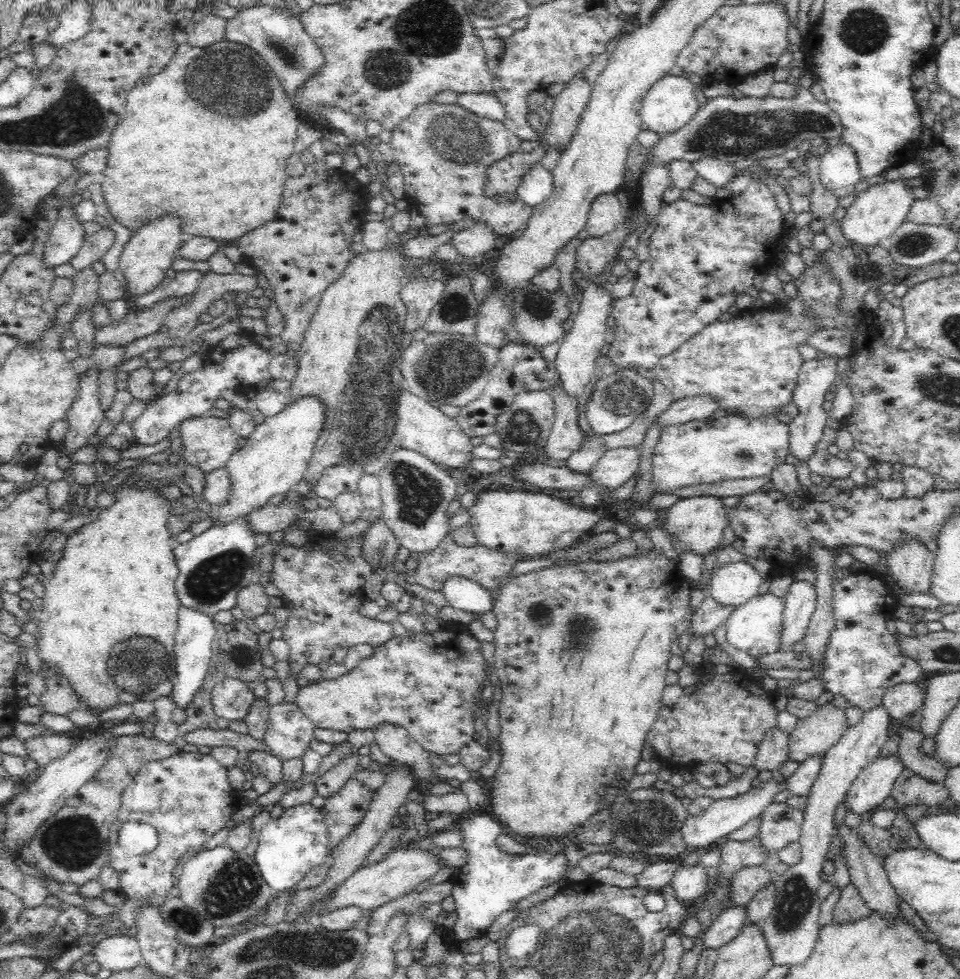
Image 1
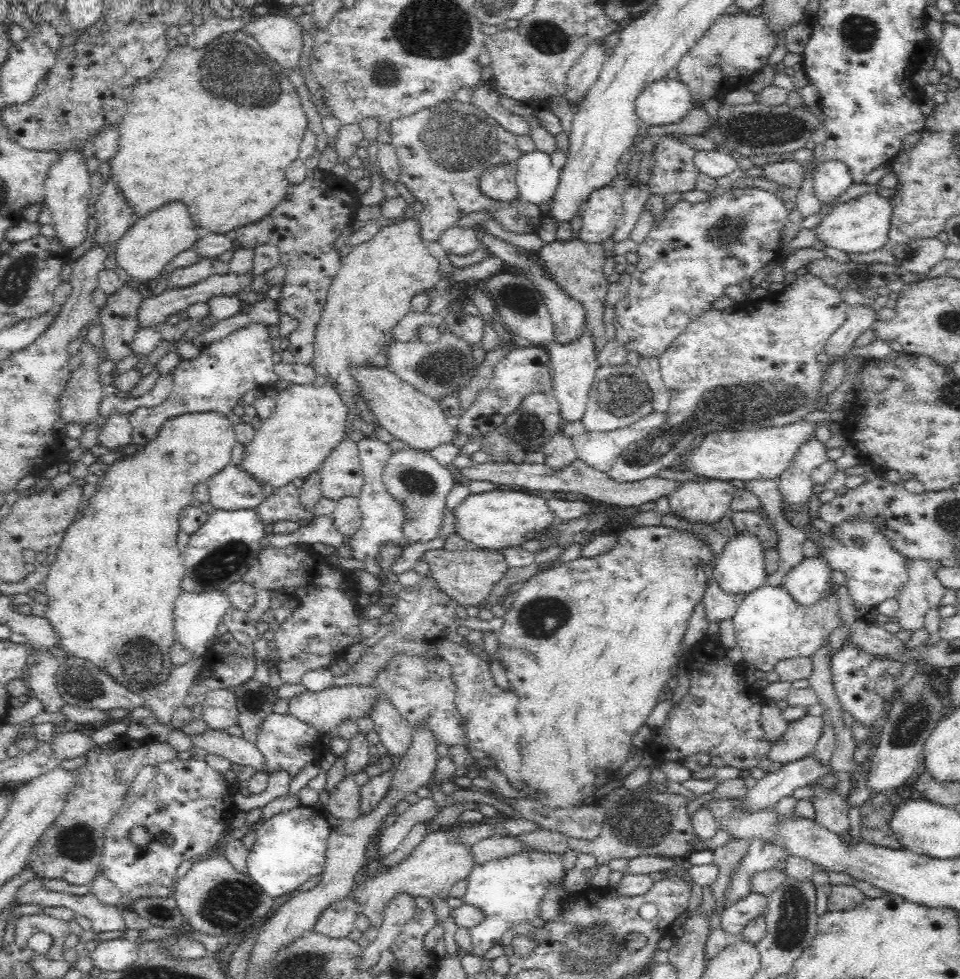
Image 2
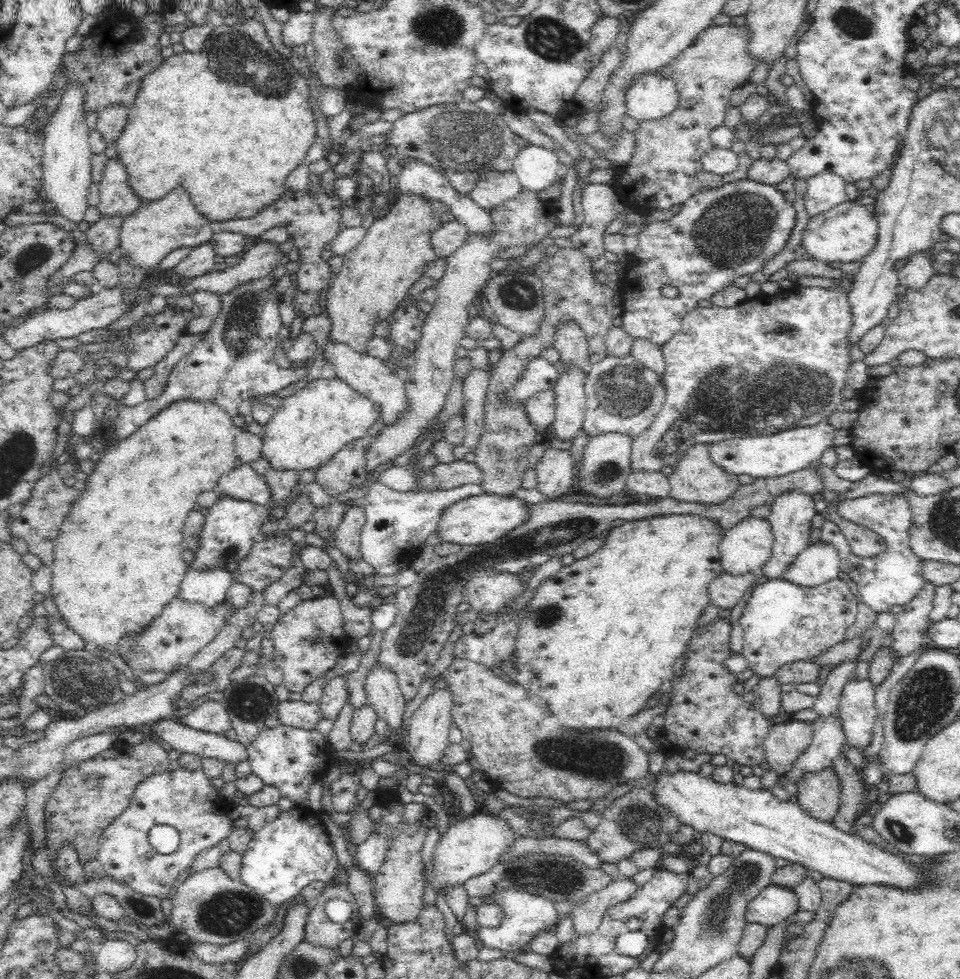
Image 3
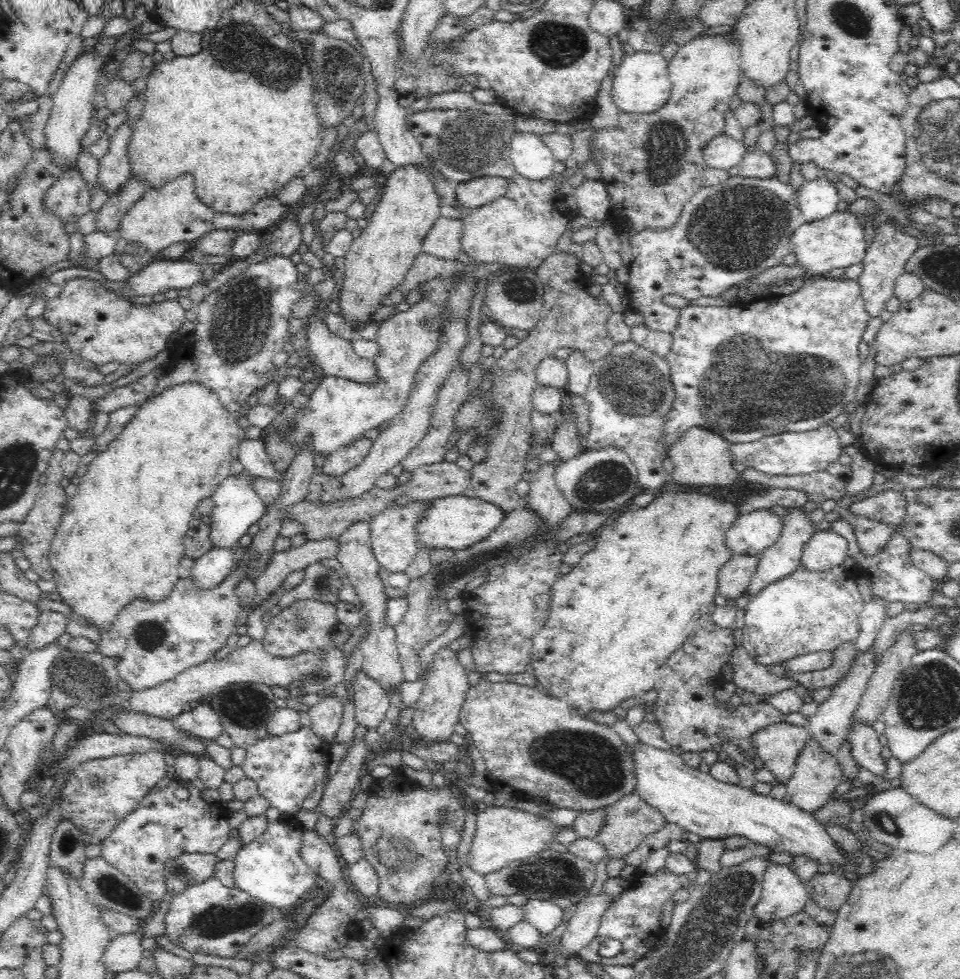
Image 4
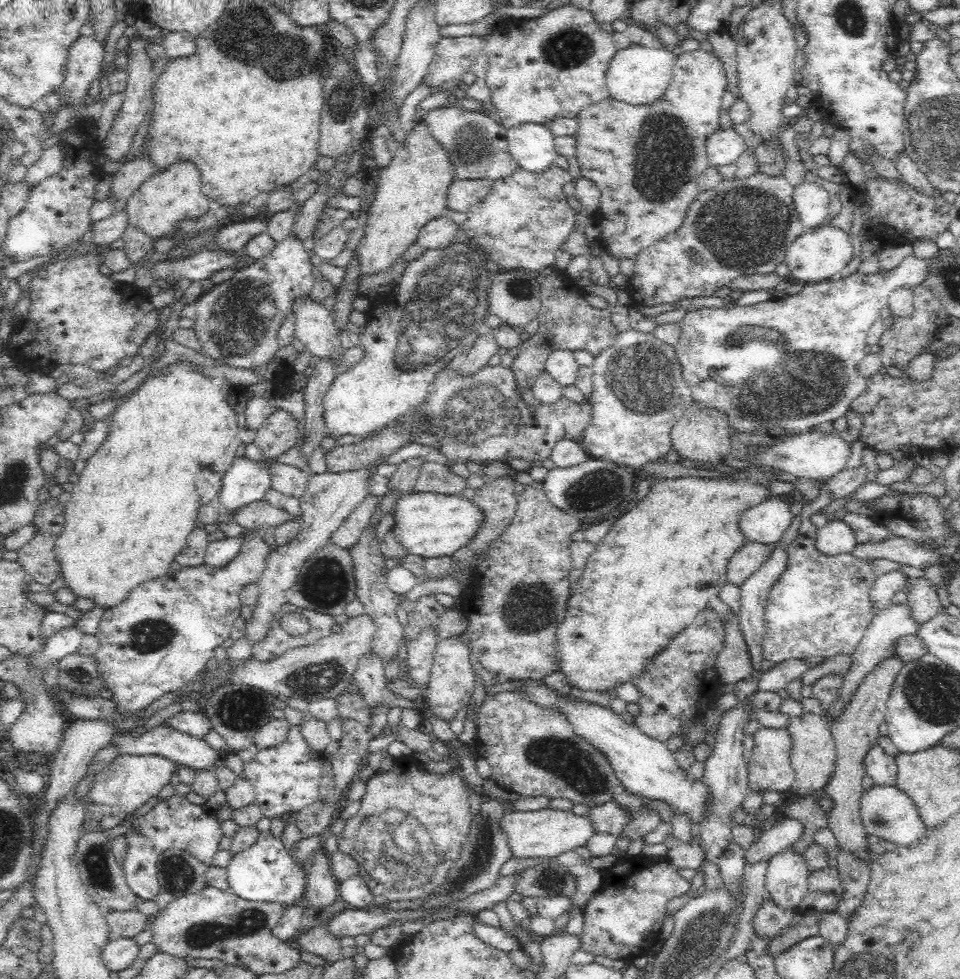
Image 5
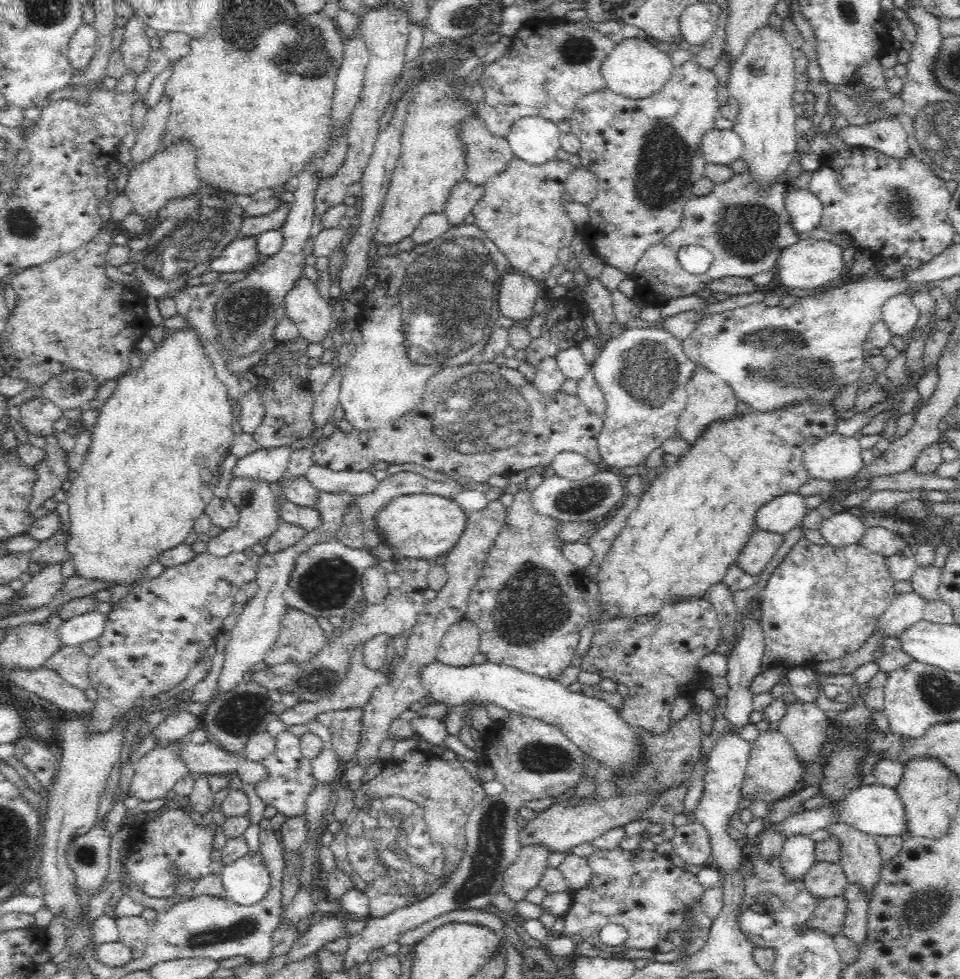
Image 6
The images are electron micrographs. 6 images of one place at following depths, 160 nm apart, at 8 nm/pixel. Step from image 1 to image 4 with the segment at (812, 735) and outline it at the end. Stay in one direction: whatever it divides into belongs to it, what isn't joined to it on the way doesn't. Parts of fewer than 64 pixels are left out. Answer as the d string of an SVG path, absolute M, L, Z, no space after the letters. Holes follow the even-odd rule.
M784 721L758 728L752 736L756 753L764 767L774 774L778 785L786 785L794 775L794 766L808 742L808 727L792 726Z

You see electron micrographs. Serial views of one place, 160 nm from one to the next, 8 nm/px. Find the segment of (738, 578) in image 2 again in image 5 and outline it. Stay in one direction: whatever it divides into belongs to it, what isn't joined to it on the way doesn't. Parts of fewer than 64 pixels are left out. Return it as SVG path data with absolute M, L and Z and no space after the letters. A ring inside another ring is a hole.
M771 497L742 513L739 524L746 542L772 544L782 540L782 534L790 528L794 515L788 499Z

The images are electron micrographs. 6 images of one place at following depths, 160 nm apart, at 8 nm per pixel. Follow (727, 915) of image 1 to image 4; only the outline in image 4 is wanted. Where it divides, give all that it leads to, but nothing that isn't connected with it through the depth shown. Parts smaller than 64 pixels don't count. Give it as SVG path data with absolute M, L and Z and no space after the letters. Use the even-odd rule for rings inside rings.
M770 861L762 878L761 900L755 907L755 915L762 923L774 922L804 910L809 895L790 864Z

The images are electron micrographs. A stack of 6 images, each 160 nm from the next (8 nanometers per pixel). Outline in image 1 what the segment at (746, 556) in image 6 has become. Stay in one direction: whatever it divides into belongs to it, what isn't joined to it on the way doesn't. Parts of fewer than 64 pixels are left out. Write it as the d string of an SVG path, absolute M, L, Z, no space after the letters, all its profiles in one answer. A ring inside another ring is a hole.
M707 594L697 612L692 614L690 628L687 625L682 625L680 630L705 636L714 632L717 627L723 626L725 620L734 612L735 608L736 606L726 606L714 600L711 594Z

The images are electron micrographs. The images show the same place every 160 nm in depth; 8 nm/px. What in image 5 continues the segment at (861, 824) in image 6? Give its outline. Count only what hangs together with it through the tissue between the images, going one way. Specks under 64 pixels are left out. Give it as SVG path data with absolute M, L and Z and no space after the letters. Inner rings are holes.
M874 785L865 790L861 797L860 817L868 836L892 841L896 846L912 844L927 832L927 827L922 823L912 800L895 786ZM781 817L776 824L771 824L760 833L751 847L744 852L745 861L747 863L769 861L773 856L803 838L805 832L800 821Z

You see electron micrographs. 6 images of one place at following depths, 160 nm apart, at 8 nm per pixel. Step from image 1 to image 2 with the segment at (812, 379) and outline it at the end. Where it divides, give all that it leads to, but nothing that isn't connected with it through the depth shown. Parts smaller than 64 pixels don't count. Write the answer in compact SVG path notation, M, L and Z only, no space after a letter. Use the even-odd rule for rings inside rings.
M850 305L847 308L847 320L826 344L826 354L840 358L852 350L857 339L878 321L878 312L873 305ZM816 437L810 439L798 449L797 456L779 476L778 490L782 495L782 517L786 524L800 511L808 510L813 495L810 474L818 465L831 461L826 450L826 445L822 445Z

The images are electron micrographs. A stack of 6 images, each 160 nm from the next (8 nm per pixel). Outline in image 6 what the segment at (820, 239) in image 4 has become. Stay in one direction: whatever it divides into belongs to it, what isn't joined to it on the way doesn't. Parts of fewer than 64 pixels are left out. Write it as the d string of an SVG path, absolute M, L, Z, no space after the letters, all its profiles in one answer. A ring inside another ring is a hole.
M806 239L783 248L778 254L774 273L780 283L792 290L818 289L838 279L848 268L842 261L842 249L832 241Z

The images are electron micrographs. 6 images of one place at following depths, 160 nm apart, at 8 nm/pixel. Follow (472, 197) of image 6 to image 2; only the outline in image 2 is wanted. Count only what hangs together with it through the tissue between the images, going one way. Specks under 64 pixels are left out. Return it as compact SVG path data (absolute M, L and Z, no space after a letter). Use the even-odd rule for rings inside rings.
M506 163L488 167L480 178L479 189L484 197L495 203L509 203L519 197L515 181L516 164Z

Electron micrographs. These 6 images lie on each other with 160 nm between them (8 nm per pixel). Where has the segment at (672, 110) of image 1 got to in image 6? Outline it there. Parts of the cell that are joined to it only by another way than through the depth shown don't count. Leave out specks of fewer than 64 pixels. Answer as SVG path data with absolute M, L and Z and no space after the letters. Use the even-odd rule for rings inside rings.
M624 39L604 57L600 73L606 88L626 98L646 98L654 94L672 77L675 70L673 61L666 53L660 52L649 39Z

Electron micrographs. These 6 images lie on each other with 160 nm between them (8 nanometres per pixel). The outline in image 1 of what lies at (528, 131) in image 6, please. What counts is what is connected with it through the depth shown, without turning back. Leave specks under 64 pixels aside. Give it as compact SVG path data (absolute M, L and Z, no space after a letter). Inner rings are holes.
M539 159L528 166L519 181L516 193L528 206L537 207L552 194L553 184L551 171L546 169Z

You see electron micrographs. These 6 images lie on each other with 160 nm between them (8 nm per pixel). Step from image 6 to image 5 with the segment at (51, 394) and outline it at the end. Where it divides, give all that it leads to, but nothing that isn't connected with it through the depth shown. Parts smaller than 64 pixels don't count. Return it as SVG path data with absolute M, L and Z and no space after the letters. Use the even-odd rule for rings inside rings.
M137 352L128 366L119 367L114 375L96 372L81 364L61 364L50 370L54 379L54 391L68 402L82 398L91 398L103 392L111 391L147 365L146 359Z

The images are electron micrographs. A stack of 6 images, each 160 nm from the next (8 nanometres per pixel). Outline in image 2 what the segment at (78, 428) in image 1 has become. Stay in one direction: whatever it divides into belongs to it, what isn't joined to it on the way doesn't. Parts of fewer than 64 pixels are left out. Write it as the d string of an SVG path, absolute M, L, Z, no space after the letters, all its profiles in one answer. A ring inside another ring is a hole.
M90 343L82 344L79 354L81 365L71 371L71 377L65 384L59 398L60 418L66 423L82 423L88 427L99 416L102 401L102 385L96 368L100 364L98 354Z

